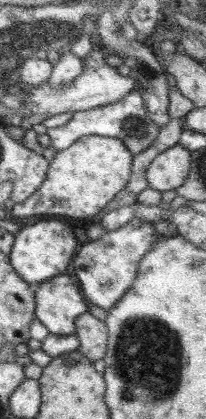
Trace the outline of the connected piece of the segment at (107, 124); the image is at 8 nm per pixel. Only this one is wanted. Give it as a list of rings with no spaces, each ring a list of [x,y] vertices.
[[[132,91],[117,103],[101,105],[97,108],[89,109],[89,111],[74,112],[69,123],[62,127],[55,127],[55,129],[47,129],[47,135],[51,138],[50,147],[58,151],[68,149],[81,137],[97,135],[115,137],[123,141],[131,154],[139,155],[146,151],[149,145],[153,145],[153,141],[157,139],[160,131],[161,128],[147,114],[142,95],[139,91]]]

